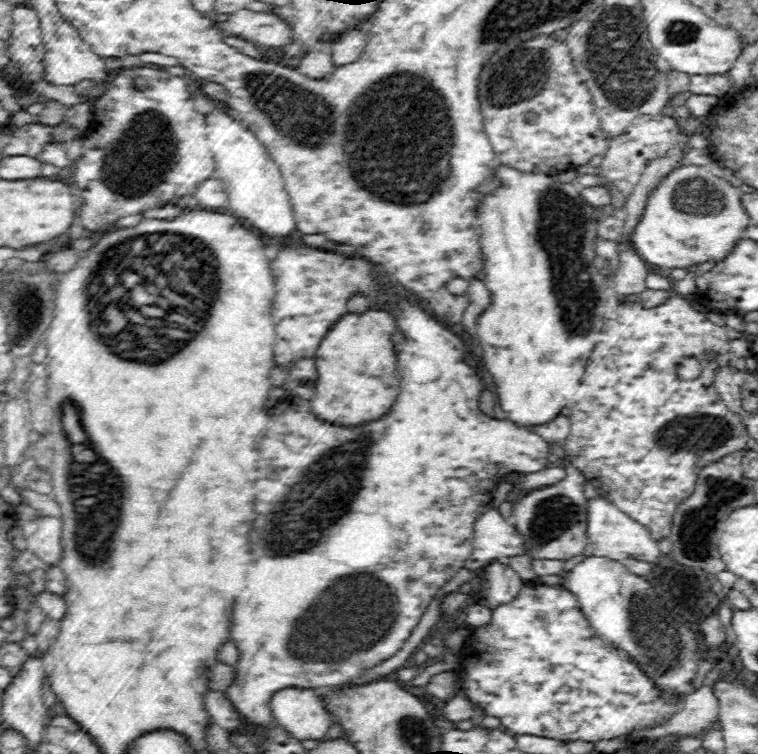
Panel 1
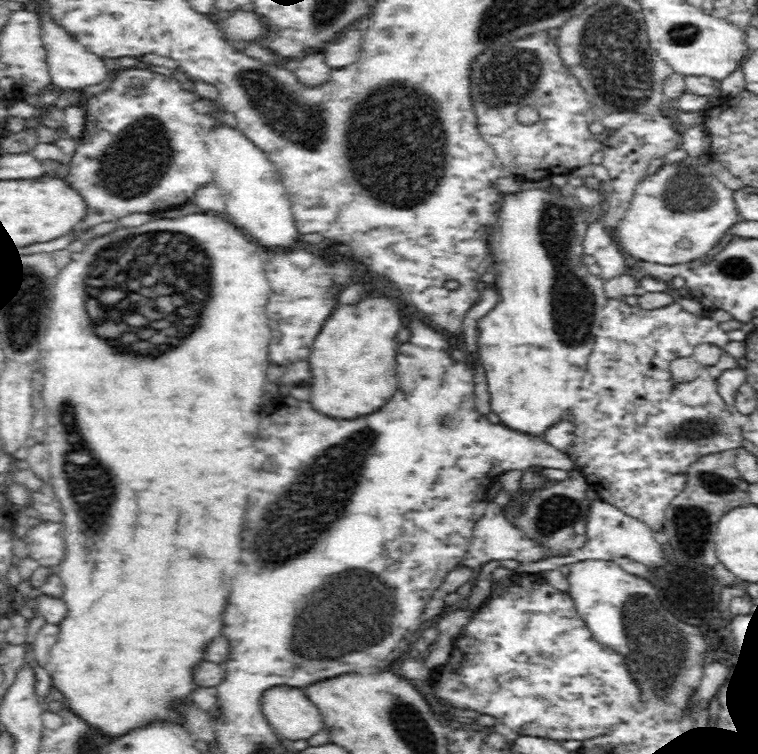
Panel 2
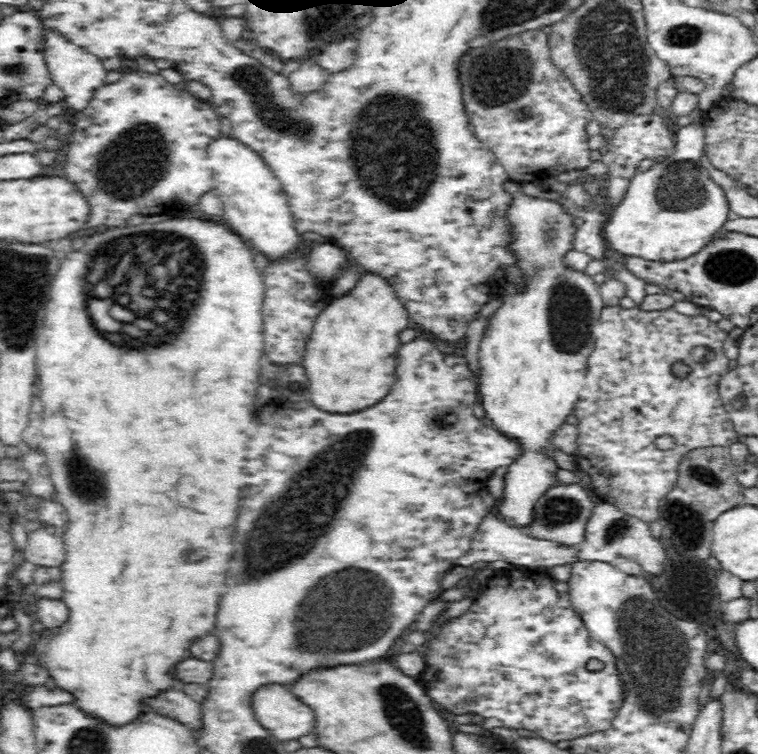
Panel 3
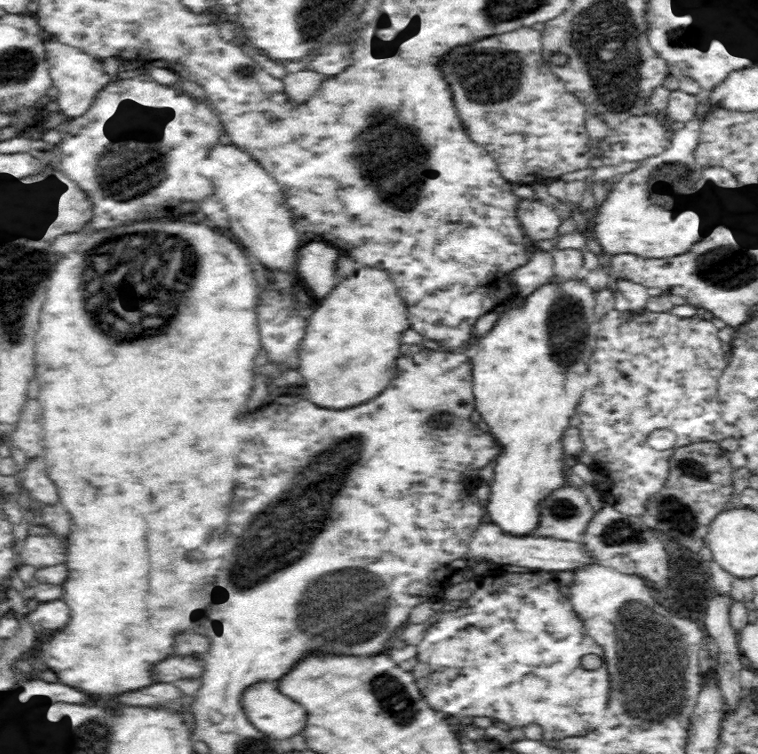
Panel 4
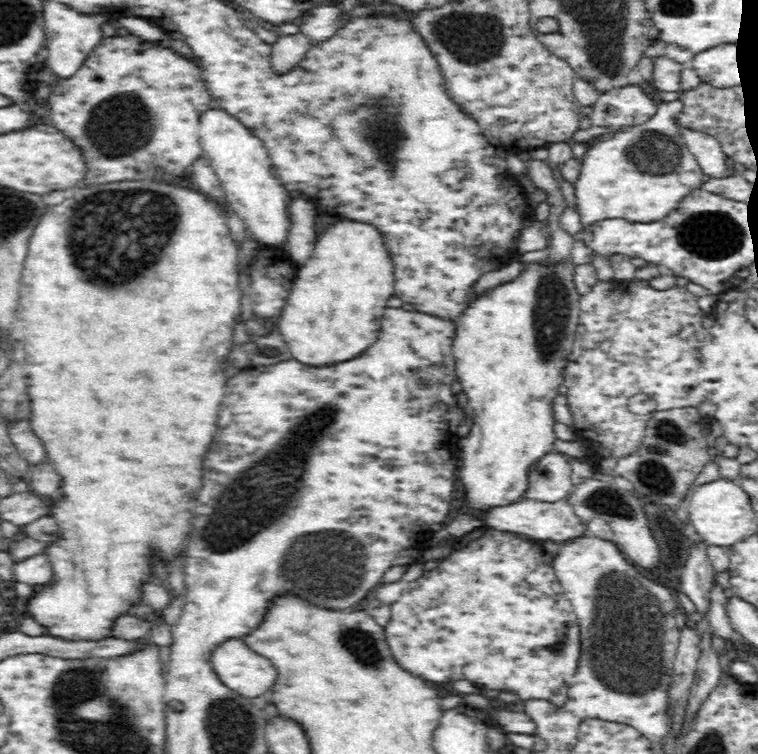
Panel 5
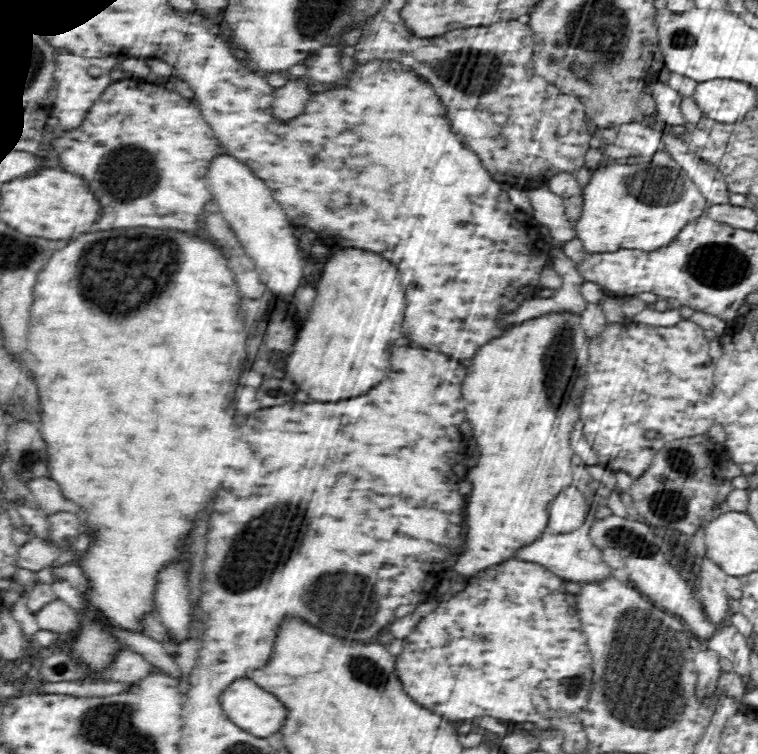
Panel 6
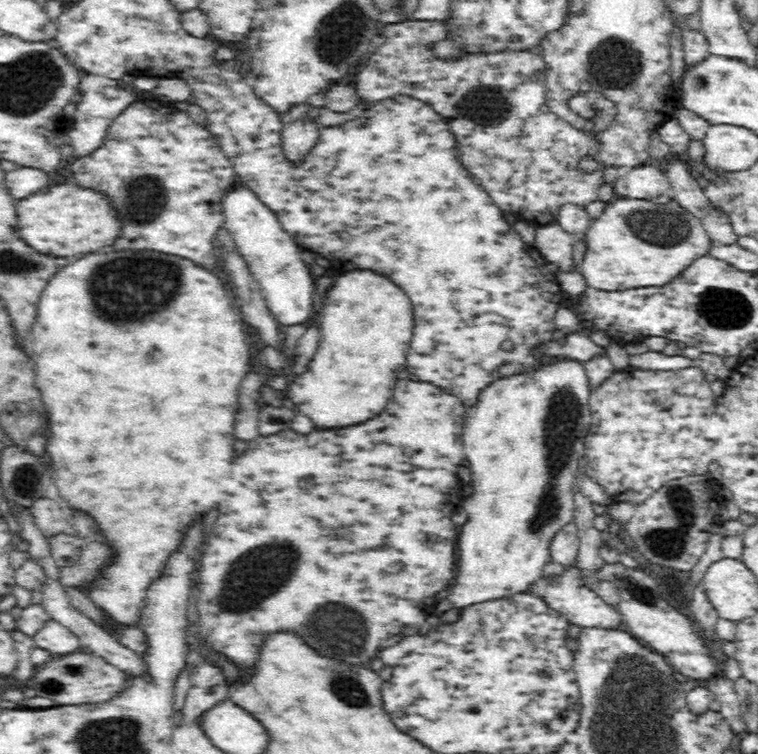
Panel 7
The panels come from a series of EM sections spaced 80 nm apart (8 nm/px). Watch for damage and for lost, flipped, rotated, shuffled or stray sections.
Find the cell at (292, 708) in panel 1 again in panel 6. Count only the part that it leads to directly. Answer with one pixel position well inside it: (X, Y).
(252, 710)

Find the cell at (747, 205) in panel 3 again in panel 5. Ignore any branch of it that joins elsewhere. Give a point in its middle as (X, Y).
(711, 159)

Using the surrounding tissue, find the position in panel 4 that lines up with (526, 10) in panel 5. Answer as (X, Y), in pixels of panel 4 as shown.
(533, 45)

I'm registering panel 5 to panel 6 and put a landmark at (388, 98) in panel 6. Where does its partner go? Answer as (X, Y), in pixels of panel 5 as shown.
(380, 60)

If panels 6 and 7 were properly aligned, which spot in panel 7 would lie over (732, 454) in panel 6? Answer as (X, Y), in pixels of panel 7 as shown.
(735, 499)

